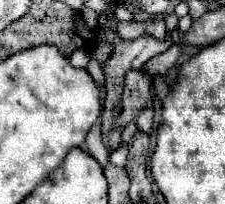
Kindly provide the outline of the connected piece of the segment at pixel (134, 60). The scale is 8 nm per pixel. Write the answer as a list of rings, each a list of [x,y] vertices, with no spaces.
[[[100,28],[96,32],[96,38],[100,42],[110,42],[114,46],[112,54],[108,56],[108,60],[102,64],[102,72],[106,76],[106,104],[104,104],[104,112],[102,112],[102,142],[104,146],[110,150],[110,132],[114,128],[114,122],[116,118],[120,116],[120,100],[122,100],[122,92],[124,92],[124,76],[128,70],[140,70],[150,58],[158,56],[160,52],[168,50],[172,46],[172,40],[170,38],[164,38],[164,40],[158,40],[158,38],[152,38],[152,36],[140,36],[140,38],[134,38],[134,40],[122,40],[118,34],[114,34],[110,28]]]

